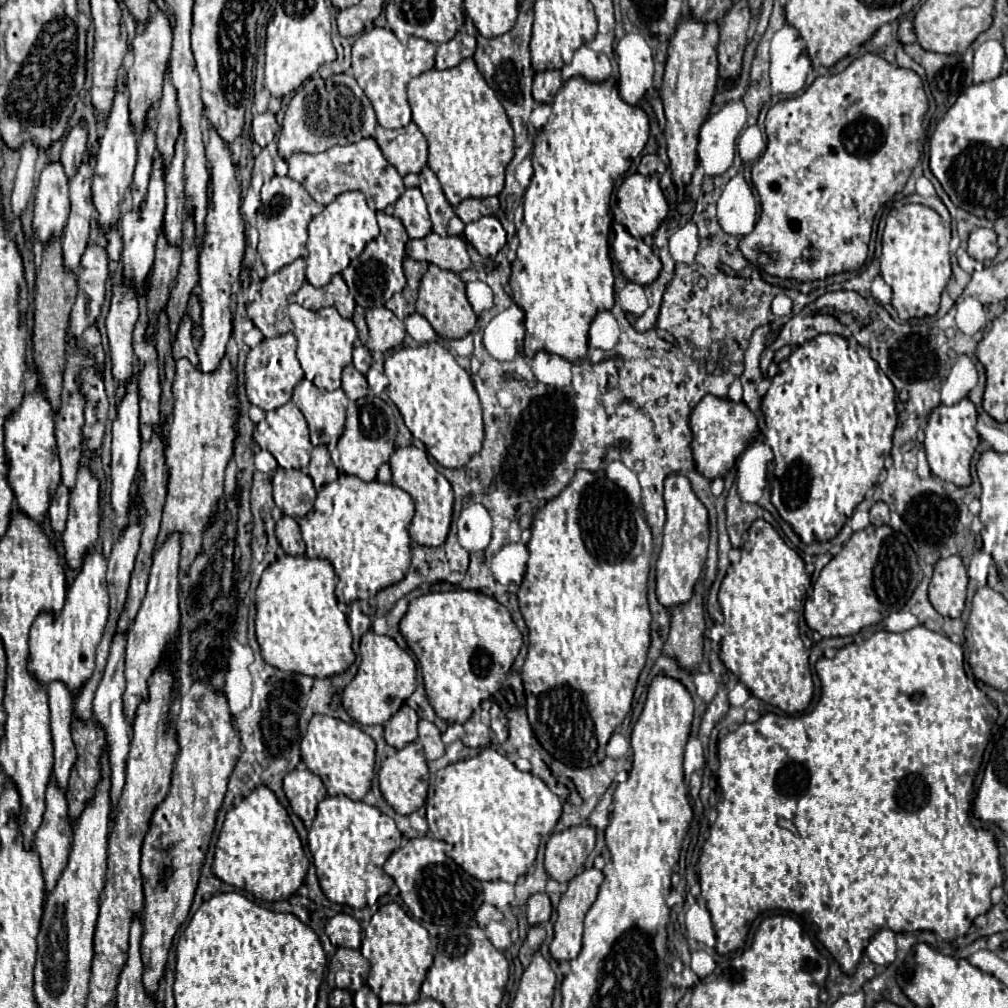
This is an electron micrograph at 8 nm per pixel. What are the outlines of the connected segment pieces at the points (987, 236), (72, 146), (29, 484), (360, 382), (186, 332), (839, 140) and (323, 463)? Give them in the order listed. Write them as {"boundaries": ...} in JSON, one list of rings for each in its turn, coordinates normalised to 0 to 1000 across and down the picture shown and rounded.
{"boundaries":[[[[967,226],[961,232],[961,244],[959,250],[963,256],[975,260],[975,258],[983,258],[989,254],[991,244],[989,244],[989,232],[981,226]]],[[[78,119],[68,133],[64,135],[64,143],[61,149],[61,163],[64,165],[66,175],[72,175],[76,165],[84,159],[86,153],[86,123],[84,119]]],[[[37,383],[23,393],[23,399],[5,417],[5,446],[9,456],[9,480],[15,488],[17,504],[37,518],[45,518],[51,494],[61,478],[57,437],[55,437],[55,407],[43,393],[45,387]]],[[[346,361],[346,363],[340,365],[340,381],[338,381],[338,385],[342,387],[342,391],[344,391],[346,397],[360,395],[364,391],[364,387],[366,387],[364,375],[356,367],[352,367],[350,361]]],[[[184,312],[180,321],[178,321],[178,327],[174,331],[174,337],[172,337],[172,355],[178,357],[178,355],[188,355],[191,361],[195,361],[195,347],[193,347],[193,335],[189,333],[189,327],[191,327],[191,319],[189,319],[189,313]]],[[[858,54],[858,56],[846,60],[834,73],[813,75],[795,95],[775,99],[769,105],[765,105],[761,111],[761,119],[759,119],[761,149],[747,163],[747,169],[745,169],[745,181],[753,190],[755,216],[749,222],[749,228],[745,232],[737,234],[733,240],[737,254],[747,264],[751,264],[753,268],[757,268],[761,272],[767,272],[773,276],[787,276],[793,280],[818,278],[824,272],[832,272],[832,270],[840,270],[840,268],[842,270],[852,268],[860,258],[860,242],[862,242],[864,224],[866,224],[870,208],[880,198],[884,198],[890,190],[896,188],[902,173],[906,171],[908,163],[912,161],[912,137],[914,137],[914,131],[918,131],[916,129],[916,117],[918,117],[920,107],[922,107],[922,103],[920,103],[920,93],[916,89],[914,77],[906,69],[898,69],[898,67],[888,65],[888,63],[882,63],[878,58],[874,58],[870,54]]],[[[313,442],[309,446],[309,458],[307,458],[307,472],[313,480],[313,484],[316,486],[318,482],[330,478],[334,474],[334,470],[336,468],[334,468],[332,460],[328,458],[324,442]]]]}

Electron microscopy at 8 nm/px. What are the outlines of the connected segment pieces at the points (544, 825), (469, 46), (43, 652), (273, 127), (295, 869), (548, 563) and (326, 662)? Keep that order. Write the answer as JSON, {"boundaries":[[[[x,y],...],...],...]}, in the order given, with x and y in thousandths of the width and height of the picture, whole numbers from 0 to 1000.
{"boundaries":[[[[479,742],[473,750],[445,758],[432,768],[423,793],[424,828],[447,837],[445,849],[469,871],[473,873],[501,873],[511,877],[511,873],[521,867],[531,855],[537,831],[547,827],[559,802],[553,788],[549,788],[543,778],[529,770],[527,766],[517,766],[501,750],[489,742]]],[[[455,30],[449,40],[436,44],[434,48],[434,69],[443,69],[453,65],[457,60],[467,58],[471,52],[471,38],[465,36],[461,30]]],[[[88,548],[72,579],[66,583],[63,605],[59,609],[41,607],[35,613],[29,631],[29,645],[31,645],[29,665],[41,679],[49,679],[51,675],[61,675],[68,681],[68,685],[74,685],[88,675],[94,663],[94,643],[100,635],[108,609],[104,565],[106,565],[104,552],[100,548]]],[[[265,109],[251,117],[251,137],[257,145],[265,145],[273,137],[275,129],[277,129],[277,123],[275,123],[271,111]]],[[[255,780],[237,800],[225,806],[211,853],[211,867],[217,873],[251,887],[255,893],[273,895],[291,889],[301,877],[305,863],[307,853],[297,827],[271,784]]],[[[572,466],[564,482],[531,510],[525,526],[525,558],[513,587],[525,625],[525,649],[517,663],[525,716],[533,734],[549,752],[574,762],[590,760],[600,752],[600,738],[626,704],[632,673],[642,653],[646,524],[636,502],[630,502],[600,468]]],[[[281,552],[279,556],[273,556],[269,562],[265,562],[253,587],[255,637],[259,641],[259,651],[265,659],[277,665],[297,667],[313,673],[326,673],[338,669],[350,659],[352,649],[348,645],[348,625],[344,619],[344,611],[334,603],[332,581],[332,565],[324,556],[309,556],[305,552]]]]}

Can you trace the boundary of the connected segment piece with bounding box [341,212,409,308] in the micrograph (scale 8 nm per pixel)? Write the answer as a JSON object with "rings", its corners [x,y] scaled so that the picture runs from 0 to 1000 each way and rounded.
{"rings":[[[374,210],[378,232],[376,236],[368,238],[362,248],[338,270],[346,290],[350,292],[352,300],[360,306],[374,306],[382,304],[382,300],[392,292],[398,290],[402,284],[402,272],[400,272],[400,258],[402,258],[402,240],[406,238],[400,222],[396,216],[386,214],[382,210]]]}

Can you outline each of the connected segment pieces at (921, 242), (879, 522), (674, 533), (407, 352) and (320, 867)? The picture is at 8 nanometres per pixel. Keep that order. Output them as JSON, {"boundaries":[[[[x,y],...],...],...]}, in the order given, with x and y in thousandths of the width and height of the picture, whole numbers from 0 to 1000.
{"boundaries":[[[[898,202],[882,210],[876,228],[876,252],[872,256],[873,273],[886,286],[884,302],[894,317],[930,312],[934,290],[943,276],[941,238],[941,224],[922,204]]],[[[868,498],[862,506],[864,510],[864,520],[868,522],[876,522],[876,520],[882,520],[882,504],[878,498]]],[[[678,470],[662,472],[658,494],[660,494],[662,518],[658,530],[658,544],[650,560],[650,569],[652,569],[652,593],[662,605],[666,605],[666,601],[674,601],[686,593],[688,581],[695,571],[695,565],[701,556],[703,518],[701,518],[701,504],[689,492],[682,472]]],[[[424,339],[414,345],[398,345],[384,353],[382,371],[386,375],[386,395],[396,405],[404,425],[412,435],[416,435],[426,450],[441,464],[459,464],[469,450],[477,446],[479,440],[479,417],[477,417],[477,401],[471,389],[471,383],[465,371],[453,361],[449,351],[441,347],[436,339]]],[[[344,790],[320,792],[314,800],[305,837],[311,847],[318,883],[328,895],[348,901],[370,899],[374,891],[384,887],[390,879],[390,871],[380,865],[380,857],[396,841],[398,825],[392,815],[372,800]]]]}

